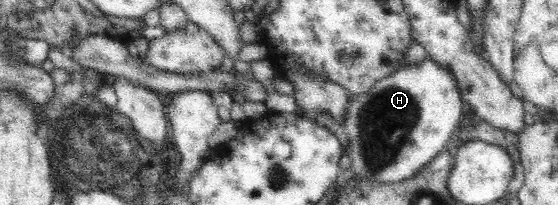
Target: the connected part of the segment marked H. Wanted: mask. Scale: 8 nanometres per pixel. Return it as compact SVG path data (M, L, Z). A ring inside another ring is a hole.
M429 55L419 63L413 63L409 65L403 65L401 68L392 72L391 75L377 81L368 93L357 95L356 97L350 97L348 102L348 110L344 118L344 131L346 132L347 139L349 139L349 150L351 150L351 169L355 170L355 177L366 178L367 180L376 180L381 184L387 184L387 182L399 182L399 180L407 180L419 172L419 168L423 168L425 164L429 164L429 160L433 160L433 157L437 156L438 152L441 152L442 148L449 141L454 133L460 133L459 119L463 114L463 99L458 87L458 80L456 76L450 72L446 66L442 66L436 60L433 60Z

